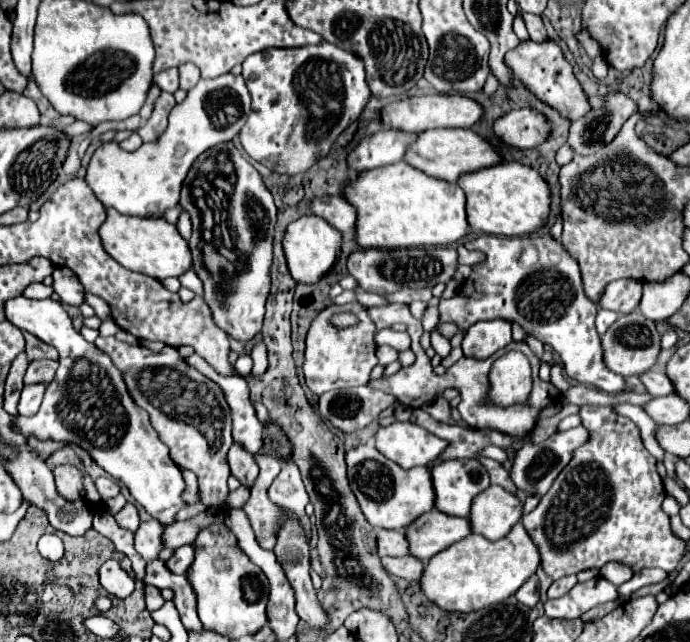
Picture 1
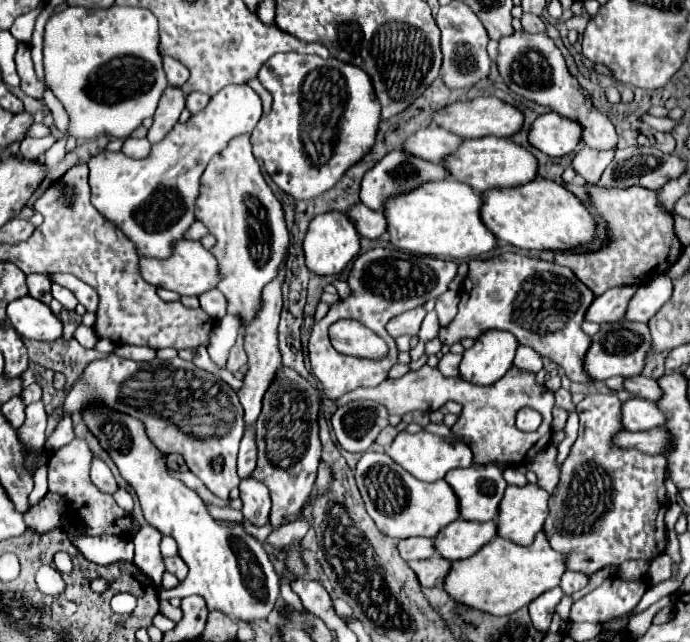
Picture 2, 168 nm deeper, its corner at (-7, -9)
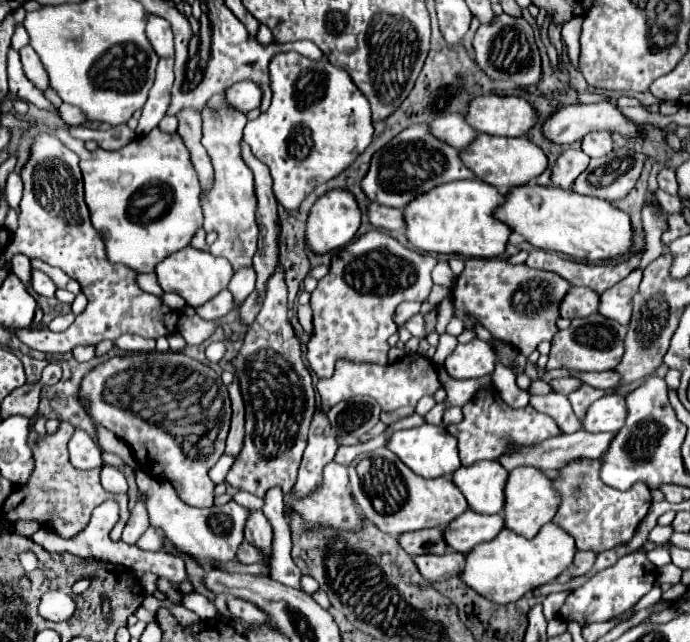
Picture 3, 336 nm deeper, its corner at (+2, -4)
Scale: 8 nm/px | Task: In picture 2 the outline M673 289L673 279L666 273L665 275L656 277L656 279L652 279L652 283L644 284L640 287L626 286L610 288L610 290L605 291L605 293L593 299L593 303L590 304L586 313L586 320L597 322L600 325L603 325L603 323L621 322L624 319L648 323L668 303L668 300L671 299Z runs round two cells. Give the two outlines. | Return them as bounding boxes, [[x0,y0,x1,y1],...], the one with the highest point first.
[[625,273,673,323],[586,286,637,323]]

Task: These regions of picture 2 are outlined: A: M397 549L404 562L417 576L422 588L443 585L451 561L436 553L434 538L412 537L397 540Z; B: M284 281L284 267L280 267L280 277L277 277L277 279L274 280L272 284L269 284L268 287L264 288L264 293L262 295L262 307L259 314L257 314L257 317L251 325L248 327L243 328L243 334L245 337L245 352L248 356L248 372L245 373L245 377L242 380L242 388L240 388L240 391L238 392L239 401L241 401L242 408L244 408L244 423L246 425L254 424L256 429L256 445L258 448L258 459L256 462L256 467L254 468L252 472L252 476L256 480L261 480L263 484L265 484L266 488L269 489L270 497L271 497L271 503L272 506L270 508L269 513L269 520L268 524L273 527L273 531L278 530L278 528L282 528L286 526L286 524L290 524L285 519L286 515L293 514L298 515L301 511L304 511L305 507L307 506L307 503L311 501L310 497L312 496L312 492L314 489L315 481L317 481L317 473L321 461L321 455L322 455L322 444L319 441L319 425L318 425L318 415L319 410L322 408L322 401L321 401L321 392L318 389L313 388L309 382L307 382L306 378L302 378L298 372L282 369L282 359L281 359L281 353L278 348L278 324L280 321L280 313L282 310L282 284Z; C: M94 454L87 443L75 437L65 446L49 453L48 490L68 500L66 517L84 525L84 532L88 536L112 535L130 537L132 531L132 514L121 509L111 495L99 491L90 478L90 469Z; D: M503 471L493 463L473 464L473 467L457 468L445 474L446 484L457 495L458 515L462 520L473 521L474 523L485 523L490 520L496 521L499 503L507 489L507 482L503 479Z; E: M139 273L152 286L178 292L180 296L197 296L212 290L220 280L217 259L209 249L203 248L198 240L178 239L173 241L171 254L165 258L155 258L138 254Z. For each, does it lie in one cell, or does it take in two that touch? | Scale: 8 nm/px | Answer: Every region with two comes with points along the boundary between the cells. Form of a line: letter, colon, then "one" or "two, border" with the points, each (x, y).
A: two, border (436, 553), (425, 559), (409, 560), (407, 562)
B: two, border (281, 369), (277, 372), (273, 382), (264, 393), (261, 411), (254, 423)
C: one
D: one
E: one

